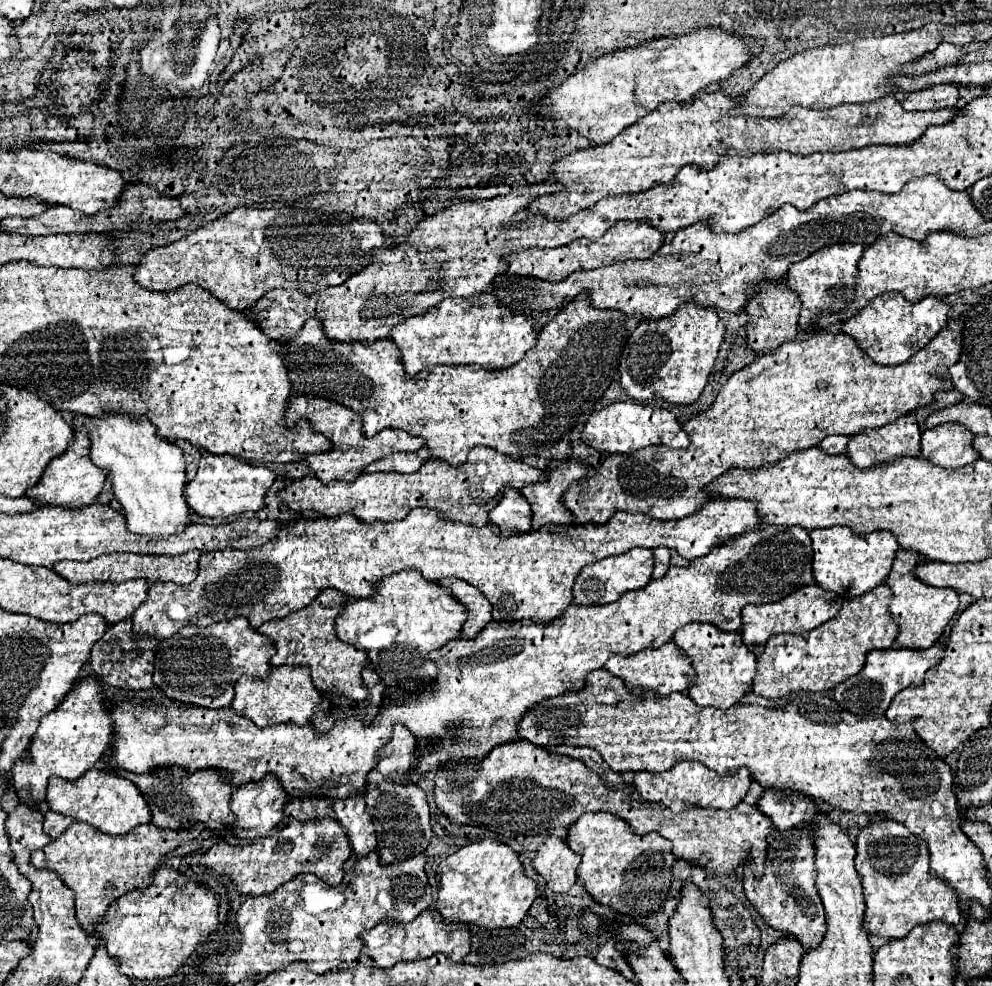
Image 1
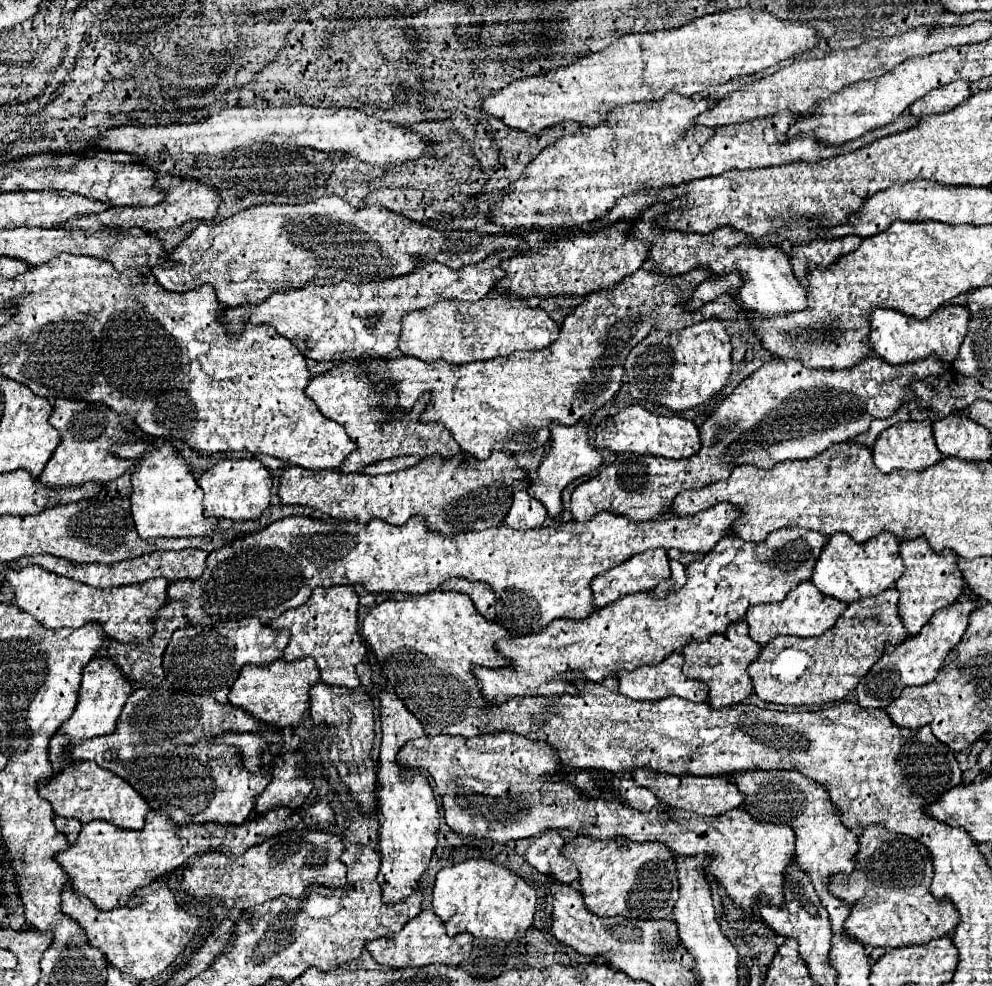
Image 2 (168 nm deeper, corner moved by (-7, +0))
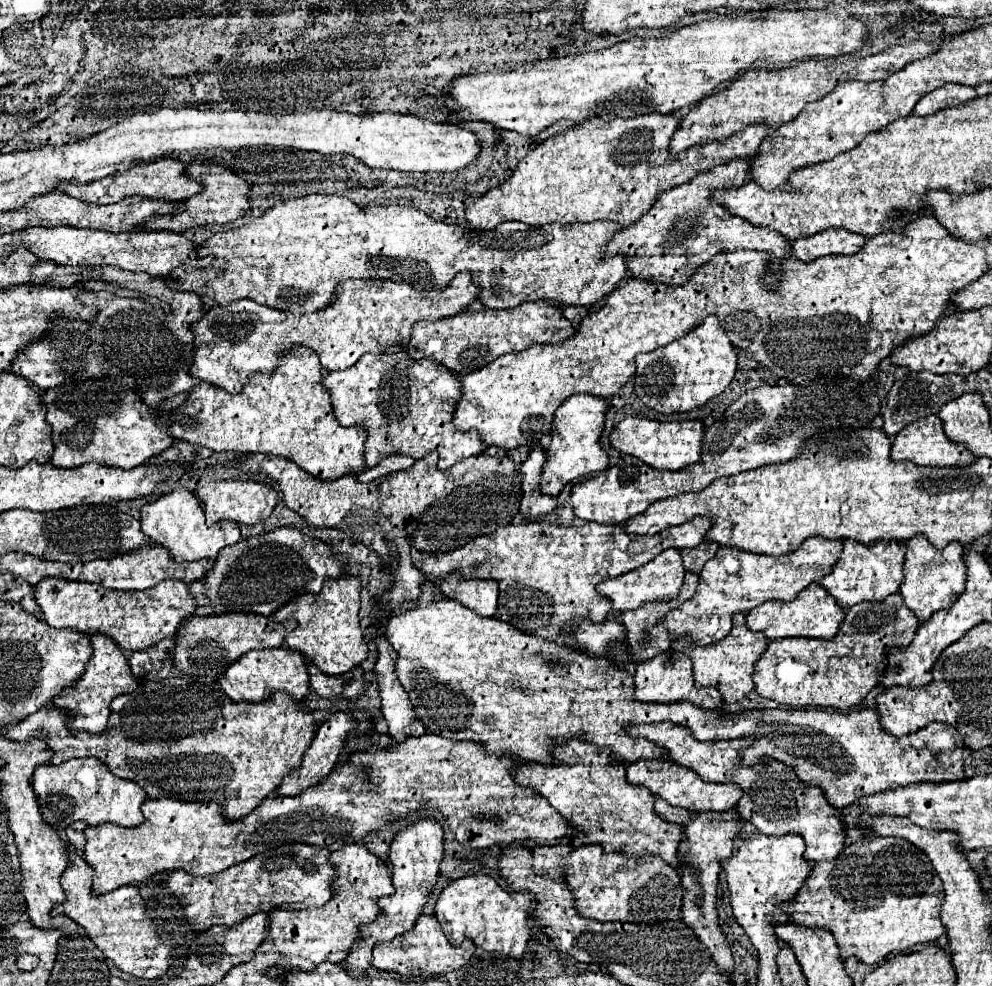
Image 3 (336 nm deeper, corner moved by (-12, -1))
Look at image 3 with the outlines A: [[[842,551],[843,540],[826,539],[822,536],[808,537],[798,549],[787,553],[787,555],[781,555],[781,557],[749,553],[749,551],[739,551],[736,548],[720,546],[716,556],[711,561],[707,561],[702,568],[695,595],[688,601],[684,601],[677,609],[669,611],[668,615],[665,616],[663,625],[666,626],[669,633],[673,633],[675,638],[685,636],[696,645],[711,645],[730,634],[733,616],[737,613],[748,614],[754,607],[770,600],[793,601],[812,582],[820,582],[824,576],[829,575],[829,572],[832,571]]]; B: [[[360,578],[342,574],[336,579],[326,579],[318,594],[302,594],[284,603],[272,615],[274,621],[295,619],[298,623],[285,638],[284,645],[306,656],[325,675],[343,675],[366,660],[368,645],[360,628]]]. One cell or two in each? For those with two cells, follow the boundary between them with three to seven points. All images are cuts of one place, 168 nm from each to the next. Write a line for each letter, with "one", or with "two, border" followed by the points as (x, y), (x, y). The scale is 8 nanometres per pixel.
A: one
B: one

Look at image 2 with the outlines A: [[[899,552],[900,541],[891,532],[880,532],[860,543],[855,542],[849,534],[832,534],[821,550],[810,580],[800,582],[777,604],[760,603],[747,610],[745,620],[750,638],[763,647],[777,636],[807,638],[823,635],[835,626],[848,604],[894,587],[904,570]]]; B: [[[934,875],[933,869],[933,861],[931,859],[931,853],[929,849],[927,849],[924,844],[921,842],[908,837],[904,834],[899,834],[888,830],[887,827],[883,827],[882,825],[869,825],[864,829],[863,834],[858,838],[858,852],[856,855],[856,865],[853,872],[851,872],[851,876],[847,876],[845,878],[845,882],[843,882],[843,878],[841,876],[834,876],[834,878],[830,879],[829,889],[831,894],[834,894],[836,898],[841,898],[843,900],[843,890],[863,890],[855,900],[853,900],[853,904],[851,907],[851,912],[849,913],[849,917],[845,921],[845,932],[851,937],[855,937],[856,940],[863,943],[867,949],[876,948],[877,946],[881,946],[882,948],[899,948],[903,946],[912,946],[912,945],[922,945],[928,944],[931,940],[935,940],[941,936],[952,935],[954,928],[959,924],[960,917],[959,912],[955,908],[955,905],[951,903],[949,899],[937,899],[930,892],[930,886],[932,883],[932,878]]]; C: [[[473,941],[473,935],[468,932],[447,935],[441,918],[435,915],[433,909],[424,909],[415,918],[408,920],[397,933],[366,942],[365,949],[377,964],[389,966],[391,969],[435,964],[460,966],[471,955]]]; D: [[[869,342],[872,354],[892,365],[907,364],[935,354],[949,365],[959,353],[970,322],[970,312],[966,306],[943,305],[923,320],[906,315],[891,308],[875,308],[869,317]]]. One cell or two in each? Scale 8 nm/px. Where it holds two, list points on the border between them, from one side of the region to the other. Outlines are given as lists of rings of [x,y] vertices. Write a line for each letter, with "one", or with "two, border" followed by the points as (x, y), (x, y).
A: two, border (810, 580), (826, 595), (844, 601), (847, 604)
B: one
C: one
D: one

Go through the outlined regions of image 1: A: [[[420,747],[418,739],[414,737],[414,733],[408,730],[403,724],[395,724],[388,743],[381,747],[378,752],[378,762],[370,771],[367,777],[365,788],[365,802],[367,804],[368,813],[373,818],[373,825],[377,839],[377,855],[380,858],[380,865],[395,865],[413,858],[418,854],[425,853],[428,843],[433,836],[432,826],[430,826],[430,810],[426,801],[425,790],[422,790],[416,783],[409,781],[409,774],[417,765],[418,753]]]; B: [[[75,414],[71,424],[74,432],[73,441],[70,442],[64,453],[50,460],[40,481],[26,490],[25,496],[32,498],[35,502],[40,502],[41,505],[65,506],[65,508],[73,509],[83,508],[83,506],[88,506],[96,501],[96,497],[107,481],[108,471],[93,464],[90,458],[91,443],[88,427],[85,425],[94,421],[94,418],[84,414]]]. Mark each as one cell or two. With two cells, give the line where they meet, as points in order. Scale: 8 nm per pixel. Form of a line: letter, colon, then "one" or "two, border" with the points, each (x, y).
A: one
B: one

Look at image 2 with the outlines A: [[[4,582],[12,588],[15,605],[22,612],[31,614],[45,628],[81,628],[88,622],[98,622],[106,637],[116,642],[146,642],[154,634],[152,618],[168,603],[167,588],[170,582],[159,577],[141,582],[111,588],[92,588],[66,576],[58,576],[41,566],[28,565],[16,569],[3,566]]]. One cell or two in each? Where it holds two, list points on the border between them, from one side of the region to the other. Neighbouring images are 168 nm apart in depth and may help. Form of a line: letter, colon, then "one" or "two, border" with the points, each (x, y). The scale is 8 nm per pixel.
A: one

